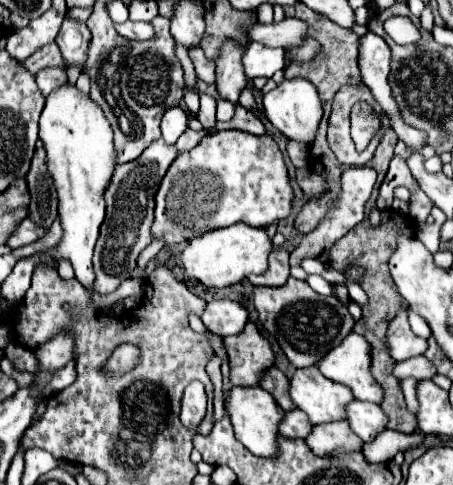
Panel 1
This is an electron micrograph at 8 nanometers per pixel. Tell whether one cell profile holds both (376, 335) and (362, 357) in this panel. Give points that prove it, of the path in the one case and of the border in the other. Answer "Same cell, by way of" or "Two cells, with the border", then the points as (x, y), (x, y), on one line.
Two cells, with the border (353, 331), (364, 336), (372, 345), (371, 371), (376, 377), (378, 384), (381, 384), (384, 389), (384, 401), (381, 404)

